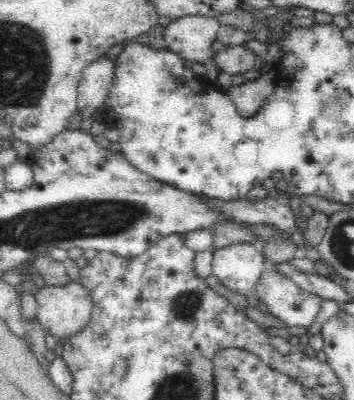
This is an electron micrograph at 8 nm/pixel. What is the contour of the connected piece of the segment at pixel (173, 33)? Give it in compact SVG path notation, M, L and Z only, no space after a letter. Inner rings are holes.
M187 16L173 20L165 26L167 49L180 55L188 65L212 62L220 25L218 18L207 16Z

